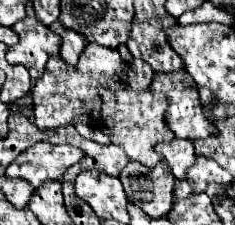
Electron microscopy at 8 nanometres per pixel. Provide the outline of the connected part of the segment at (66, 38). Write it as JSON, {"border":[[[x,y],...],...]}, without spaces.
{"border":[[[55,21],[55,23],[51,25],[51,29],[53,29],[57,35],[61,35],[61,39],[63,39],[63,43],[61,43],[61,53],[59,53],[59,55],[61,55],[69,65],[77,65],[79,55],[81,55],[83,47],[87,45],[85,37],[81,37],[81,33],[73,33],[73,29],[65,29],[59,21]]]}

